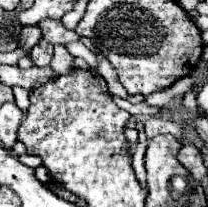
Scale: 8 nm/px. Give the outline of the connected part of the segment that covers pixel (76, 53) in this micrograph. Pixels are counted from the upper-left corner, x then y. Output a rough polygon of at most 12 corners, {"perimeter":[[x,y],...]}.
{"perimeter":[[81,41],[67,43],[73,57],[85,59],[93,69],[97,59]]}

